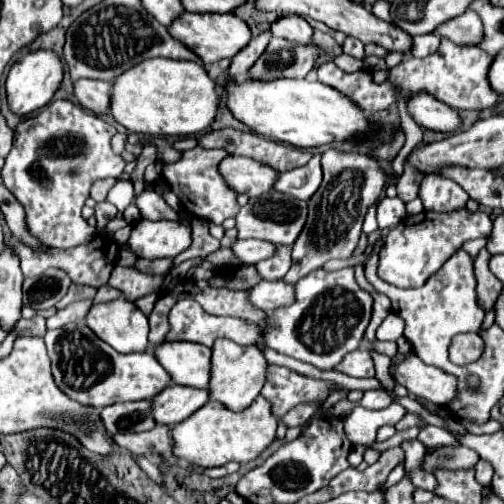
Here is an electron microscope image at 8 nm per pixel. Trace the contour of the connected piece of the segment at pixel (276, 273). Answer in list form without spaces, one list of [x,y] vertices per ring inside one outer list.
[[[280,246],[272,258],[266,258],[256,264],[256,270],[262,280],[280,280],[290,270],[290,248]]]

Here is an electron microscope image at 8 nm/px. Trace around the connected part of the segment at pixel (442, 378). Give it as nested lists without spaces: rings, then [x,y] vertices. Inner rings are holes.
[[[410,356],[394,368],[394,380],[408,388],[410,394],[444,408],[458,396],[458,384],[452,374],[424,364],[420,358]]]

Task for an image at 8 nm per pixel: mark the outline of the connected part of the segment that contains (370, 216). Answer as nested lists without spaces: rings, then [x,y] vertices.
[[[376,202],[376,204],[373,204],[366,213],[366,220],[364,220],[364,228],[362,228],[362,232],[364,232],[364,234],[372,234],[374,230],[378,230],[378,224],[376,219],[377,205],[378,202]]]

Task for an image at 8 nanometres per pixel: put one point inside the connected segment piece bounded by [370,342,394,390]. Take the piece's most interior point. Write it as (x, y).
(382, 362)

